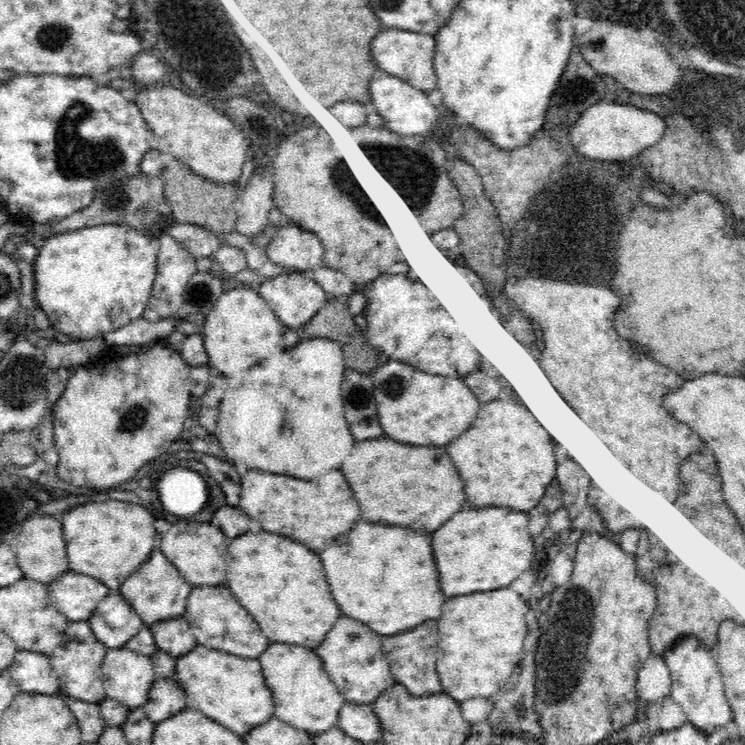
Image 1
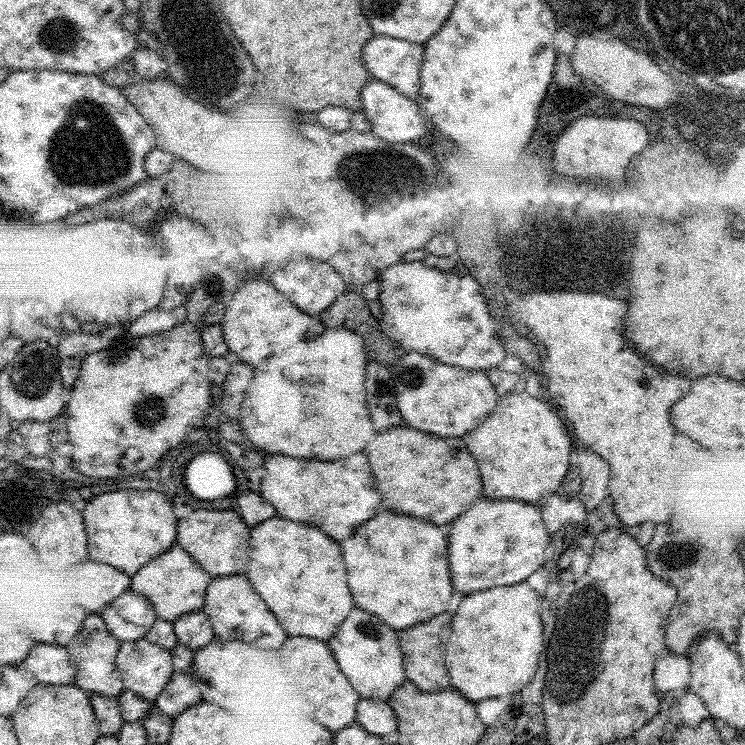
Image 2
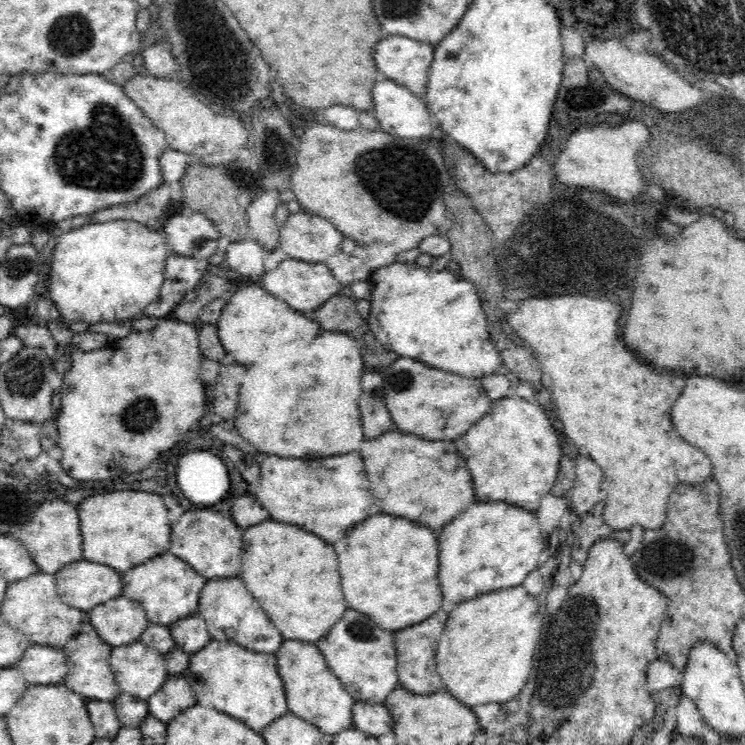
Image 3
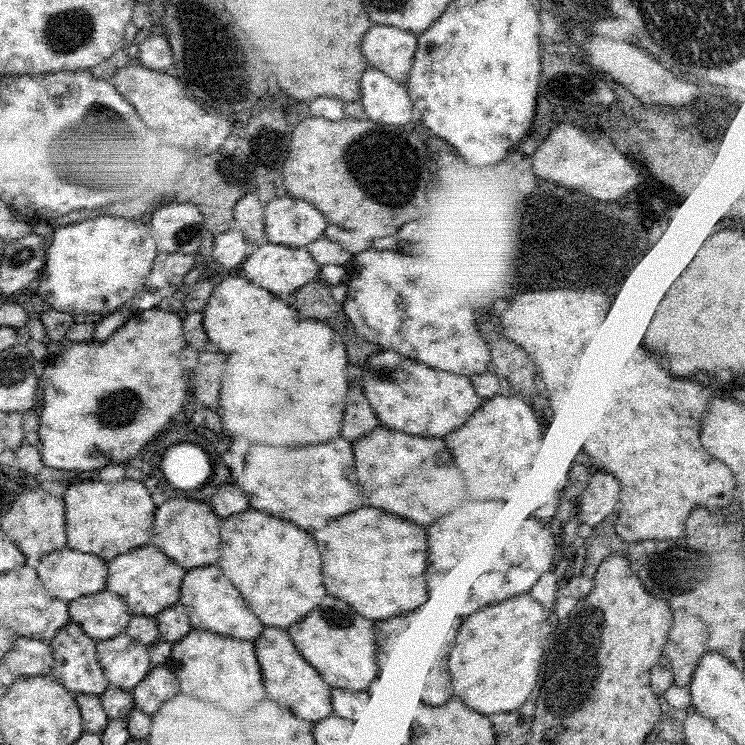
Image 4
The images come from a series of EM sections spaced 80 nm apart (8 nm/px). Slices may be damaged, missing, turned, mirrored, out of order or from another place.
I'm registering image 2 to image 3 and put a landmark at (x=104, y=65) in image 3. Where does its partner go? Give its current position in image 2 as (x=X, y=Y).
(x=97, y=66)

